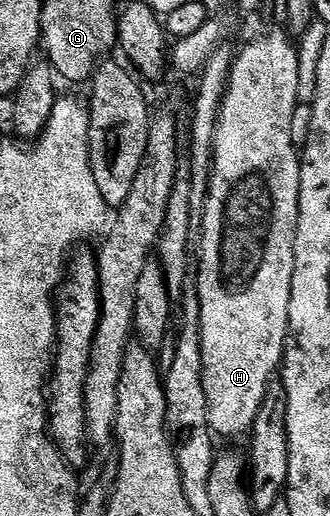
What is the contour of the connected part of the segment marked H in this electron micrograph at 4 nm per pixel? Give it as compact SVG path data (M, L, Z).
M282 27L271 28L268 32L260 34L256 40L251 40L247 45L240 47L235 53L235 59L232 62L232 66L228 74L228 82L224 88L223 100L220 102L219 117L216 119L215 138L213 140L213 148L211 150L211 177L207 180L207 197L203 204L203 218L201 221L201 227L203 227L203 233L199 236L199 269L194 269L193 283L195 286L195 293L199 299L199 341L201 342L201 382L203 383L203 389L205 390L205 402L207 403L207 421L211 423L212 433L218 434L219 432L223 436L239 436L242 434L250 433L251 423L257 418L257 410L261 406L263 401L264 390L267 385L272 383L274 374L276 375L277 369L280 367L283 354L285 351L285 345L283 343L289 340L289 333L287 330L287 319L289 318L289 290L293 286L293 238L295 237L295 231L297 230L297 214L299 213L299 158L301 155L300 149L293 142L292 127L293 127L293 114L296 105L300 103L301 97L299 97L299 52L295 49L295 44L290 40L292 37L288 35Z

